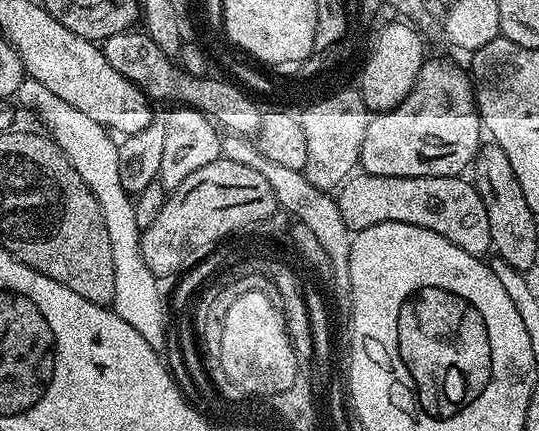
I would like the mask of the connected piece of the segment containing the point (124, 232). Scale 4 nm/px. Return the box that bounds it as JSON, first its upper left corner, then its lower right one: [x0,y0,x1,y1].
[16,79,172,349]

